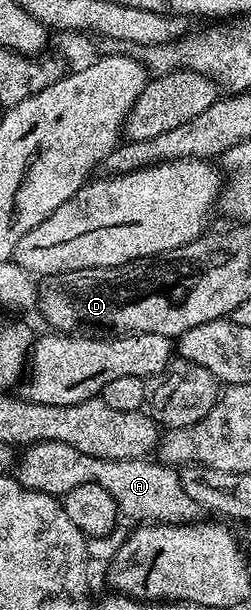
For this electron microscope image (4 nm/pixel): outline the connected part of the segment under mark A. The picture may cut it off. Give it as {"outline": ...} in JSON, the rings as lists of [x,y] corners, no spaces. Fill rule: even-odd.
{"outline":[[[41,442],[32,444],[22,449],[23,457],[19,460],[19,472],[17,479],[26,488],[32,488],[38,492],[44,492],[56,498],[62,498],[73,486],[85,486],[96,484],[105,490],[113,498],[113,502],[119,507],[120,513],[131,520],[139,520],[140,525],[145,524],[189,524],[200,519],[201,509],[185,490],[179,481],[179,472],[170,464],[160,464],[151,458],[141,460],[106,460],[105,458],[93,458],[89,454],[81,454],[81,450],[73,450],[73,446],[65,446],[65,442]]]}

